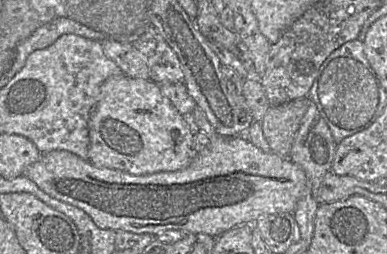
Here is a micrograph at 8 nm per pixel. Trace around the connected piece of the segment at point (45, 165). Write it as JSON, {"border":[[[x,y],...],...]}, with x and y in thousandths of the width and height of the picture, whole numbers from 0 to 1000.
{"border":[[[512,421],[491,457],[475,461],[486,465],[512,516],[543,531],[543,563],[470,669],[341,689],[302,665],[248,657],[230,630],[178,594],[150,591],[109,606],[59,689],[132,776],[214,827],[256,898],[295,909],[320,906],[406,929],[432,906],[468,906],[512,937],[561,937],[605,894],[654,886],[677,850],[760,835],[793,720],[791,685],[775,654],[708,598],[680,598],[654,571],[636,531],[607,539],[563,531]]]}

